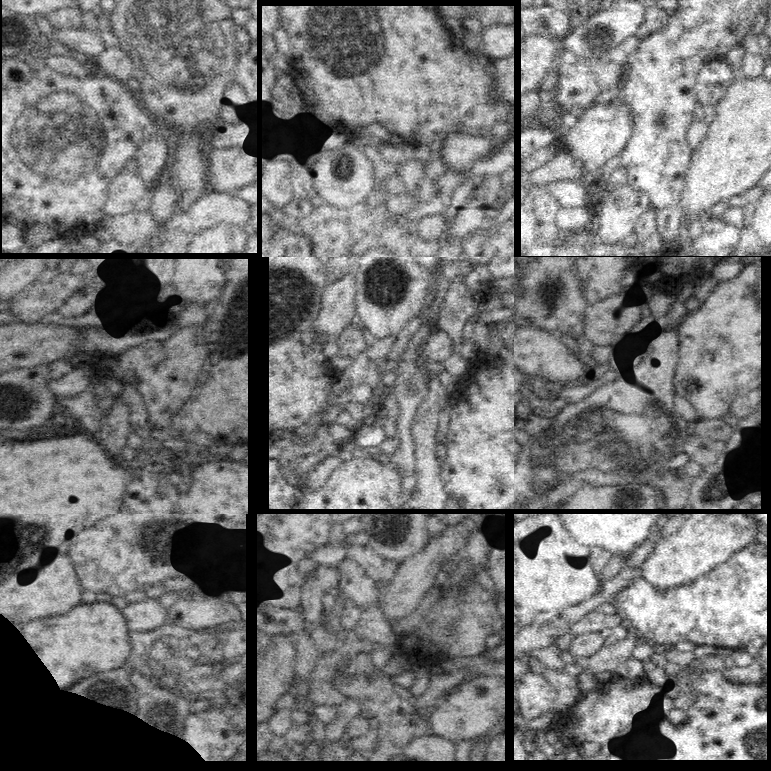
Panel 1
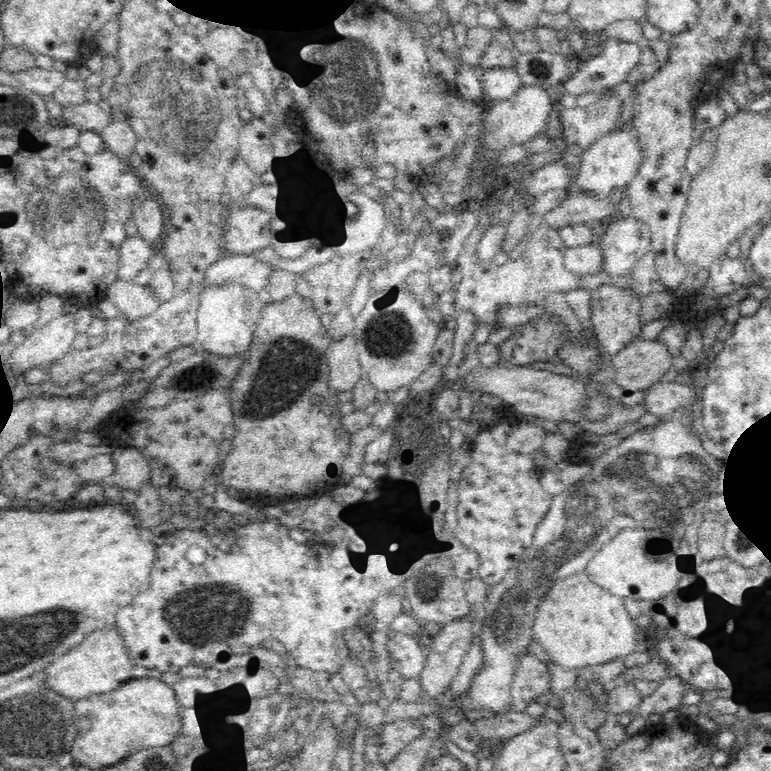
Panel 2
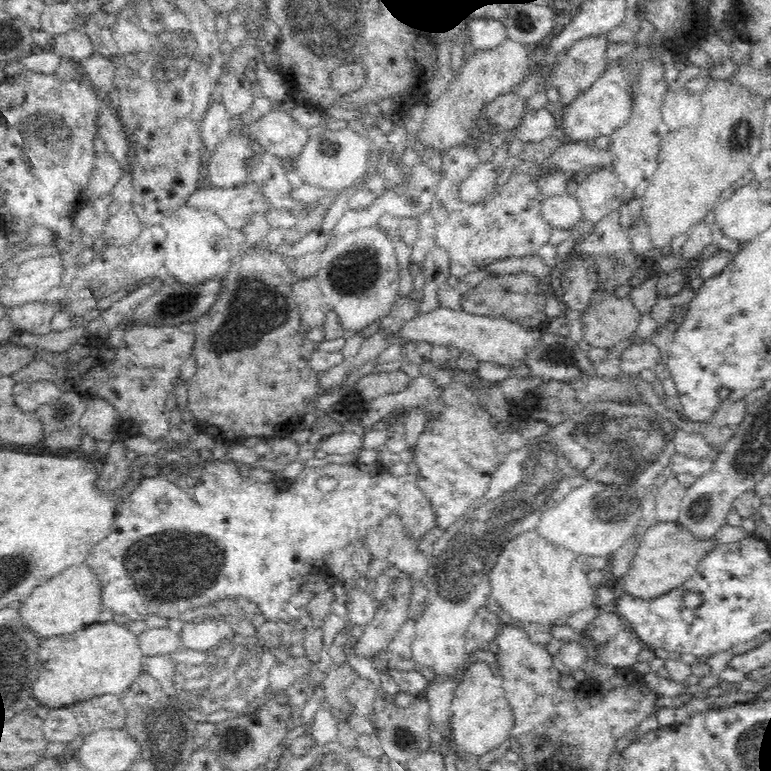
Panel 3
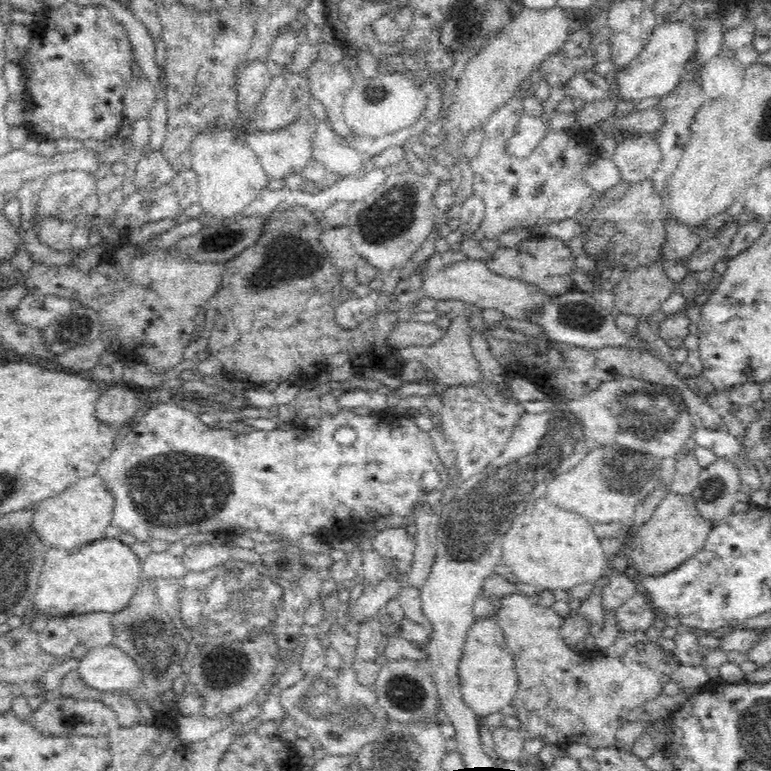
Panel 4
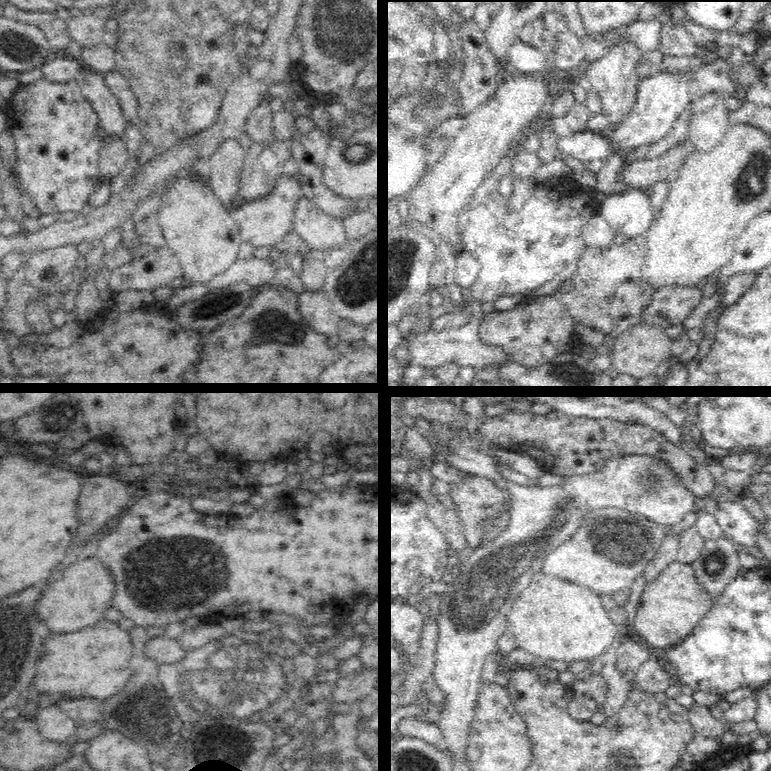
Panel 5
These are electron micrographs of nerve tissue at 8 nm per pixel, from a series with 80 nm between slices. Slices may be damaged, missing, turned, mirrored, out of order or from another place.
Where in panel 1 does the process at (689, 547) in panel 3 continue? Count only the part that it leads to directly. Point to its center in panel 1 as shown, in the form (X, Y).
(693, 542)

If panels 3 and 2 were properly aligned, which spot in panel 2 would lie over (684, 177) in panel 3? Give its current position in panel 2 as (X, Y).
(709, 215)

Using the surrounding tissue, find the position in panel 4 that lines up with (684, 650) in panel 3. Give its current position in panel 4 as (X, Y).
(692, 624)

